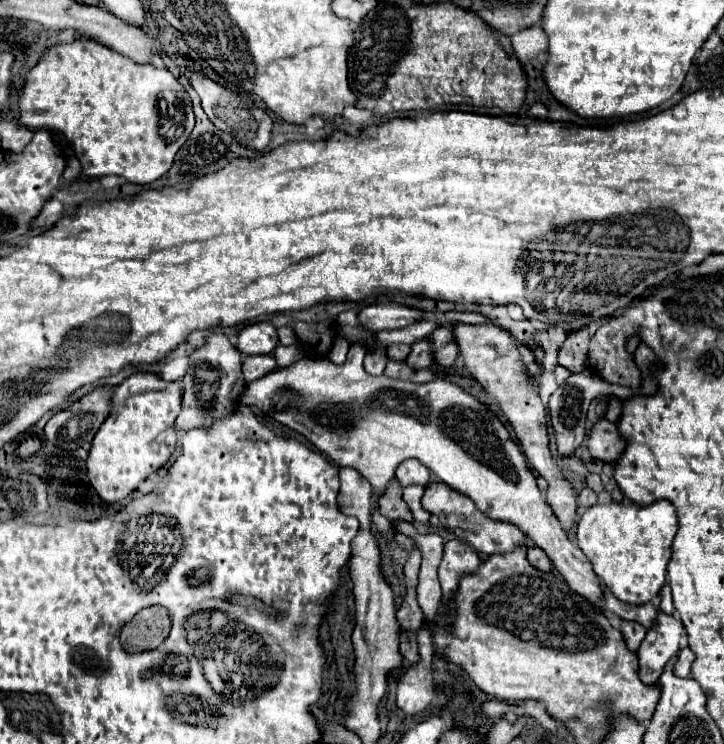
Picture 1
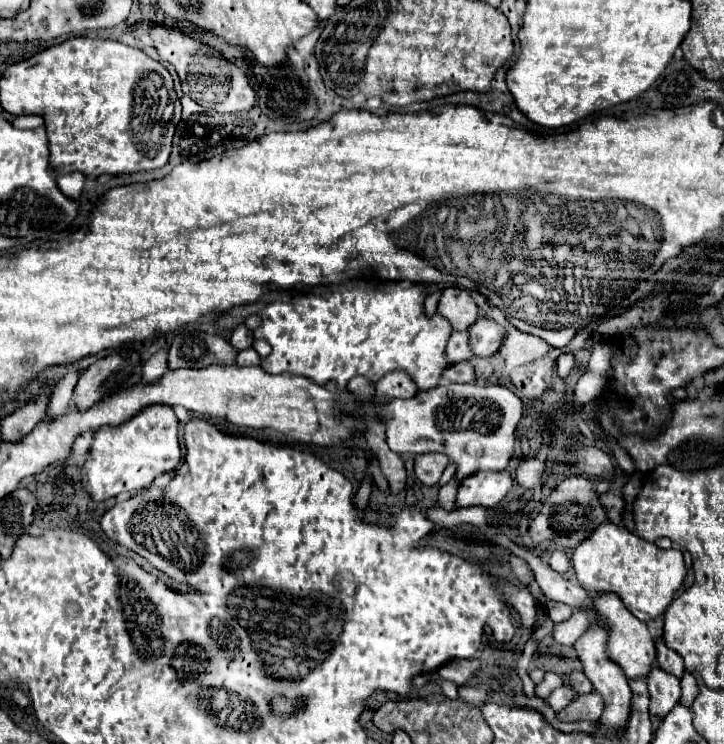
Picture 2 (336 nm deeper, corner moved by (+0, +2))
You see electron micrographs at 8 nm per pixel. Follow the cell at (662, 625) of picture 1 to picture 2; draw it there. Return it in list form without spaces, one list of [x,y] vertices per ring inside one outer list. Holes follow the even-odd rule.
[[[656,666],[654,670],[650,670],[648,690],[650,690],[650,712],[660,718],[664,718],[680,700],[680,680],[674,678],[674,674],[658,670]]]

